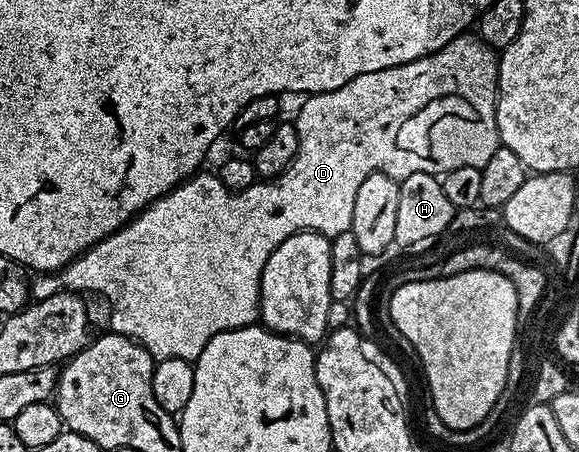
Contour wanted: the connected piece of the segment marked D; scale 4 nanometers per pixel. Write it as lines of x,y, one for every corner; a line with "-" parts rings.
463,34
458,36
448,46
420,58
416,62
408,62
404,66
392,66
388,70
376,70
372,74
360,74
352,78
352,82
344,82
340,90
331,92
315,92
307,95
302,104
302,113
296,119
298,129
298,149
296,158
292,158
284,171
272,180
255,182
239,192
229,192
220,182
220,178
213,171
199,171
197,174
187,176
181,184
164,194
158,200
153,200
138,215
133,216
124,227
116,230
108,238
96,242
87,252
82,252
71,264
66,265
60,273
61,287
68,292
87,294
95,292
98,296
110,300
110,325
109,331
132,338
148,354
154,356
155,361
161,362
168,358
180,358
181,360
195,361
204,350
204,346
216,334
227,332
233,328
246,328
258,320
258,299
260,298
260,278
264,270
264,262
288,238
293,232
323,232
331,238
344,234
352,226
352,205
356,203
356,190
360,190
360,182
368,178
373,172
383,172
396,181
408,178
408,174
423,172
438,176
448,170
456,170
456,166
476,166
481,168
482,161
487,160
491,152
500,146
498,139
498,123
496,122
496,102
498,101
498,57
495,49
488,47
485,42
479,40
477,35

